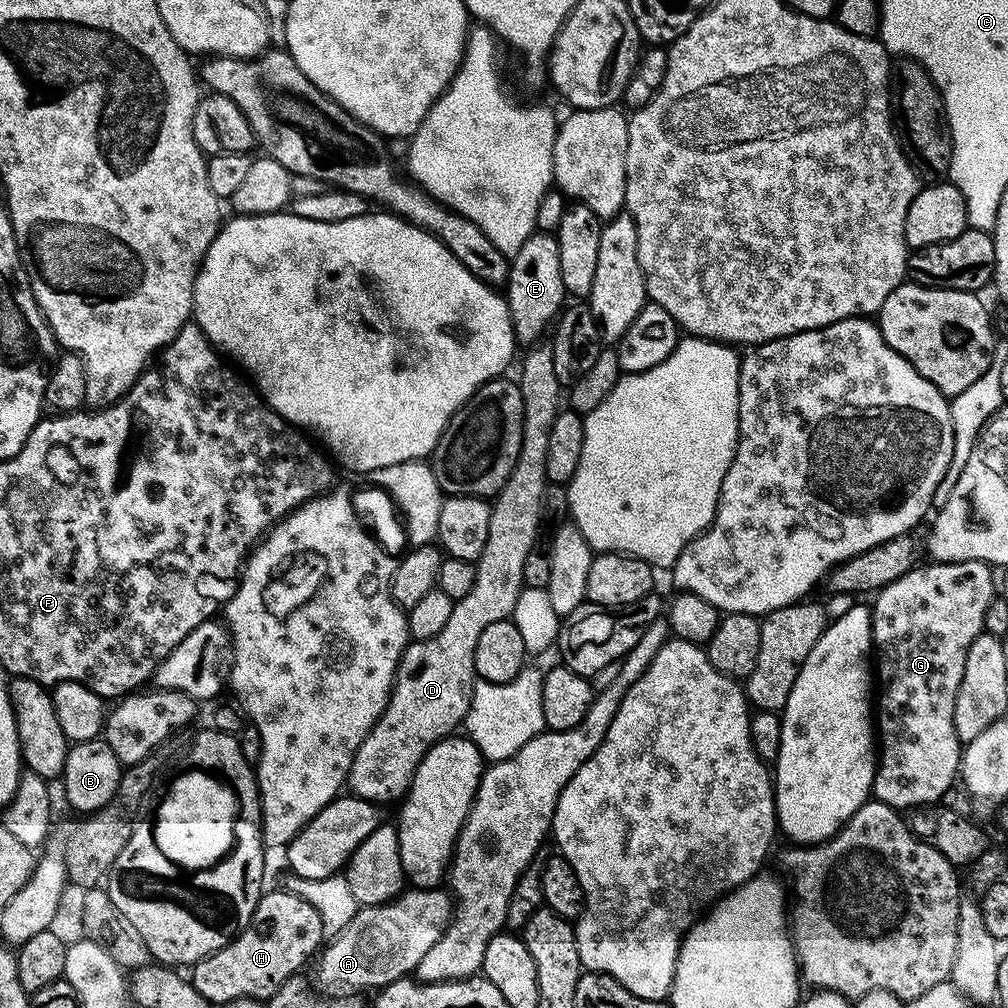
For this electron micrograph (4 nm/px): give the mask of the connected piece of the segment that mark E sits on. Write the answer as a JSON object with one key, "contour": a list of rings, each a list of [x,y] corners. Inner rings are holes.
{"contour":[[[533,233],[511,257],[504,296],[517,343],[524,348],[531,347],[541,339],[544,328],[555,321],[567,297],[565,287],[562,286],[558,244],[553,233]]]}

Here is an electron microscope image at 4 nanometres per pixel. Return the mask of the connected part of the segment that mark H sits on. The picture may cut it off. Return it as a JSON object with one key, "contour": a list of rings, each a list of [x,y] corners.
{"contour":[[[265,891],[261,895],[256,903],[251,923],[237,935],[235,940],[228,943],[223,953],[209,956],[203,965],[204,972],[191,973],[190,979],[198,990],[198,994],[202,994],[213,1005],[223,1006],[230,1003],[232,999],[238,999],[239,996],[265,999],[267,994],[277,991],[286,979],[297,973],[302,968],[300,966],[312,958],[308,953],[308,944],[319,949],[325,943],[322,918],[312,904],[290,892],[271,891]]]}

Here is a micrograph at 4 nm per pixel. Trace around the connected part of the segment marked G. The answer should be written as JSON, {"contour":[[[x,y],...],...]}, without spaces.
{"contour":[[[963,560],[962,562],[950,562],[942,564],[939,562],[928,562],[928,565],[917,566],[902,578],[898,578],[893,584],[888,584],[875,593],[871,601],[872,610],[872,647],[874,649],[874,672],[884,683],[884,689],[880,692],[880,704],[875,705],[874,720],[878,725],[878,763],[876,765],[876,777],[872,783],[872,796],[881,800],[882,803],[890,805],[897,810],[904,808],[916,808],[921,806],[932,806],[937,802],[943,801],[943,796],[947,794],[948,787],[952,783],[957,783],[960,770],[960,757],[962,755],[962,741],[956,737],[954,730],[954,698],[958,696],[958,686],[962,682],[962,670],[966,670],[966,654],[980,633],[985,631],[986,621],[993,607],[992,599],[996,596],[996,580],[992,577],[993,569],[985,564],[983,560]]]}

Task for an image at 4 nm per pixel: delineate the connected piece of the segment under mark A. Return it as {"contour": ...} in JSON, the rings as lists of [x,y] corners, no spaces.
{"contour":[[[410,888],[389,902],[361,905],[354,918],[331,937],[319,953],[316,968],[316,978],[321,988],[319,991],[327,997],[352,996],[365,992],[368,988],[374,990],[393,984],[394,981],[411,975],[418,962],[433,948],[434,942],[443,936],[448,916],[443,913],[442,904],[434,895],[436,894],[425,889]]]}

